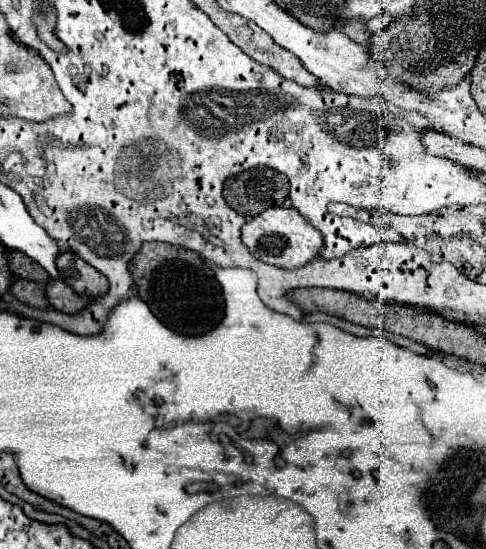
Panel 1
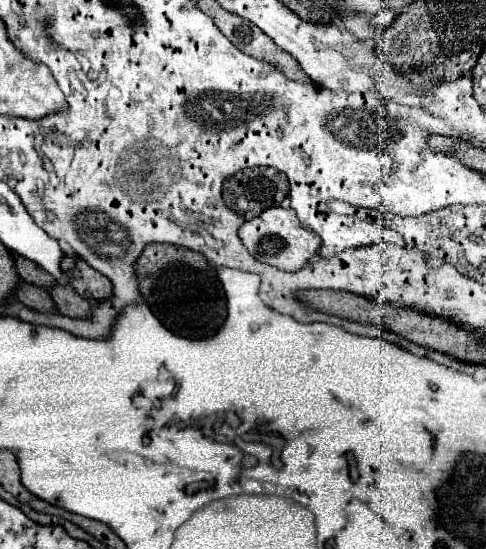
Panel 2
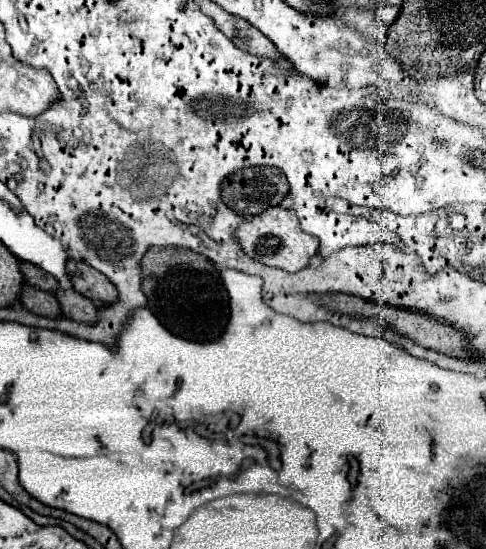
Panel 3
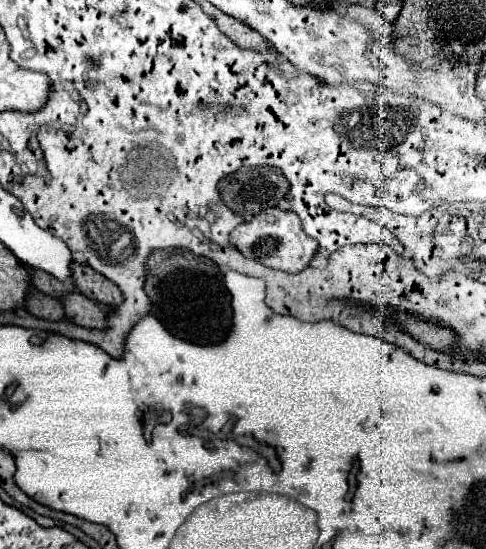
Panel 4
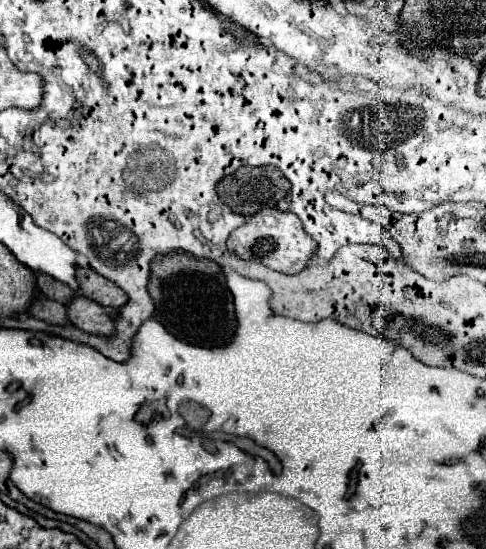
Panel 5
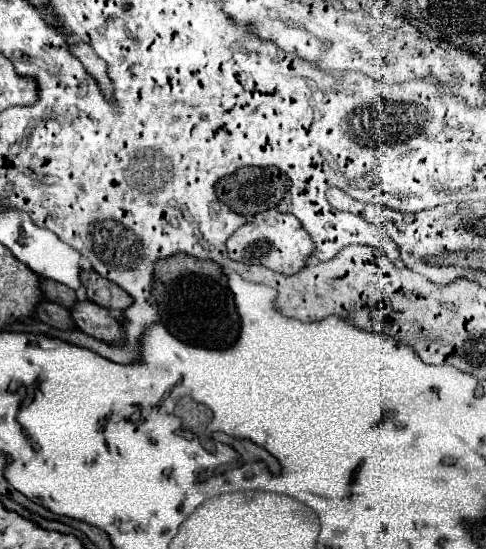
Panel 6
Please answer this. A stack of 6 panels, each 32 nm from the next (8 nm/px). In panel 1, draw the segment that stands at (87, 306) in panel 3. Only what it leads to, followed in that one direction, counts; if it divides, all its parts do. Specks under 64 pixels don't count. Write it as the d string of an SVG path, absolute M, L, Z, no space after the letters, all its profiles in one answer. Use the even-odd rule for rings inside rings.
M50 280L50 284L46 284L46 298L56 310L62 312L78 312L88 304L62 280Z

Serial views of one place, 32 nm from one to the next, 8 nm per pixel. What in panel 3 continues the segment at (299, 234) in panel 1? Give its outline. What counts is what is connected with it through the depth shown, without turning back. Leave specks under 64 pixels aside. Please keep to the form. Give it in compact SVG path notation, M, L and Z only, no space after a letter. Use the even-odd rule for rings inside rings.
M280 206L276 208L268 208L262 214L254 216L252 220L246 220L244 224L240 224L240 228L236 230L236 238L240 240L242 248L246 250L246 254L266 266L274 266L286 272L298 272L304 266L308 266L310 258L318 252L318 238L310 236L308 232L294 228L298 222L296 212L294 210L284 210Z

